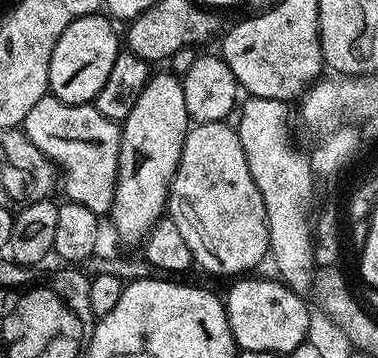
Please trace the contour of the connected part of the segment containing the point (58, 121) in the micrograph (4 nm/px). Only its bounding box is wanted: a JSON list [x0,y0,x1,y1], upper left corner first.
[22,93,120,217]

